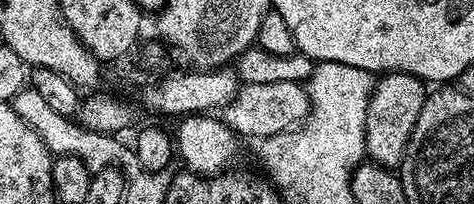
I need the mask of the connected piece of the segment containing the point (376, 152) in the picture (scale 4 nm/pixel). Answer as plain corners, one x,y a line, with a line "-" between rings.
387,73
383,79
374,84
371,100
367,106
365,117
365,155
370,162
377,163
388,169
398,168
407,142
411,136
413,125
417,125
417,117
421,117
425,98
424,80
414,75

